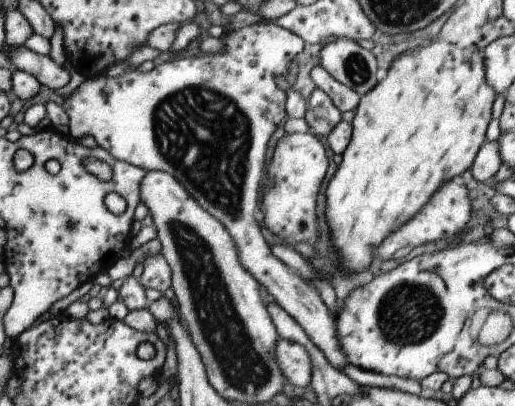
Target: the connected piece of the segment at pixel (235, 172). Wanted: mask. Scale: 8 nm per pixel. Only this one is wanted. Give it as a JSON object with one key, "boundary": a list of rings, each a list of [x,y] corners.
{"boundary":[[[257,23],[252,26],[243,26],[231,32],[224,32],[219,36],[221,40],[221,50],[219,52],[209,52],[203,54],[203,56],[194,56],[193,58],[184,58],[182,53],[178,54],[179,59],[171,59],[164,63],[155,66],[149,72],[138,72],[135,69],[128,69],[122,73],[118,78],[107,78],[101,77],[95,78],[95,80],[84,79],[69,96],[64,97],[62,108],[65,110],[65,114],[69,118],[68,125],[68,136],[73,139],[79,140],[85,136],[89,136],[95,140],[95,143],[100,148],[103,148],[112,158],[117,161],[122,161],[137,168],[143,168],[143,170],[149,171],[162,171],[171,174],[173,178],[189,192],[189,196],[195,198],[195,202],[205,210],[209,212],[213,218],[217,218],[219,222],[223,222],[223,226],[227,228],[227,232],[233,236],[233,244],[237,246],[237,256],[241,260],[241,266],[245,268],[253,276],[257,278],[257,284],[261,284],[269,296],[273,296],[273,300],[305,330],[305,334],[309,336],[309,340],[323,352],[323,356],[327,358],[327,362],[333,366],[333,368],[341,368],[343,364],[349,366],[349,362],[343,358],[345,354],[341,354],[341,350],[337,346],[341,346],[341,342],[337,342],[337,334],[335,334],[335,328],[333,328],[333,318],[329,316],[329,312],[325,312],[325,306],[319,298],[319,294],[305,282],[301,280],[299,276],[295,276],[293,272],[289,272],[289,268],[285,267],[267,248],[266,242],[261,236],[259,226],[257,225],[256,218],[253,216],[255,208],[257,208],[259,201],[259,190],[261,182],[261,174],[263,170],[263,164],[265,164],[265,152],[267,152],[267,142],[269,137],[274,132],[277,125],[281,122],[282,118],[285,118],[285,94],[282,87],[284,76],[288,72],[288,64],[292,62],[292,58],[299,54],[304,45],[304,41],[299,36],[277,26],[273,23]]]}

